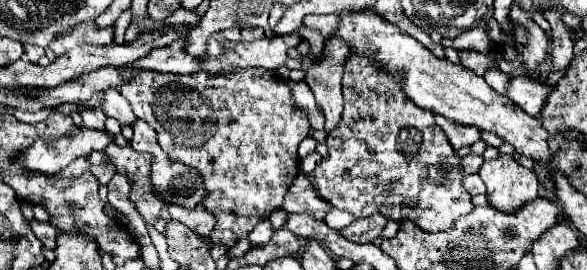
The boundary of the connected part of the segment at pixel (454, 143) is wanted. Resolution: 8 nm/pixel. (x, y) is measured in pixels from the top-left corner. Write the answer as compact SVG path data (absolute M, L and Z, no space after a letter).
M435 115L435 121L437 121L437 125L445 131L447 139L449 139L449 143L451 143L451 147L453 147L455 151L459 151L459 149L465 147L465 145L473 145L475 141L481 139L481 137L479 137L479 129L475 129L475 127L455 125L453 121L447 121L445 117L439 117L439 115Z

